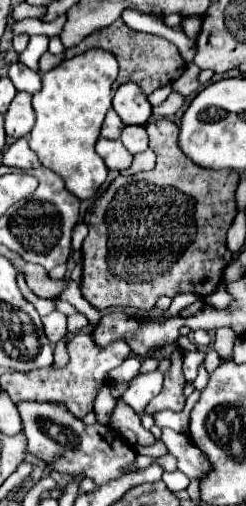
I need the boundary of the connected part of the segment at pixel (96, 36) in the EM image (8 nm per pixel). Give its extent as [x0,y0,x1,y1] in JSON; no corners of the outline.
[64,19,182,95]

